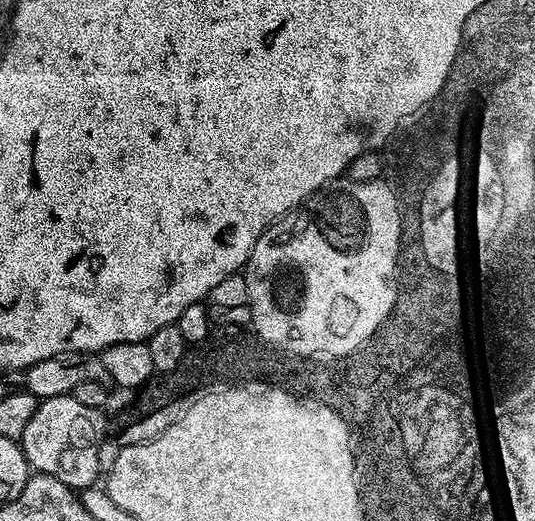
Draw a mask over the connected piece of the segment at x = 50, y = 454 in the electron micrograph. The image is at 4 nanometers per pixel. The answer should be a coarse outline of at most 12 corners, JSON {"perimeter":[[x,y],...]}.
{"perimeter":[[43,398],[18,439],[35,472],[74,491],[101,476],[101,410]]}

